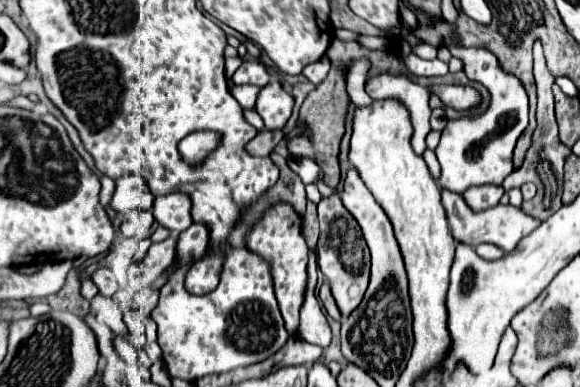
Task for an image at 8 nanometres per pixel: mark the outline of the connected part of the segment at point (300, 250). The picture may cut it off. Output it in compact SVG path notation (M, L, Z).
M279 202L271 206L248 231L246 235L246 247L260 257L268 259L272 265L272 275L274 275L274 289L276 289L276 299L279 309L282 311L282 317L286 321L286 331L294 335L299 326L300 307L304 303L304 293L306 293L306 265L308 265L308 245L302 237L302 219L296 215L296 211L285 202Z

